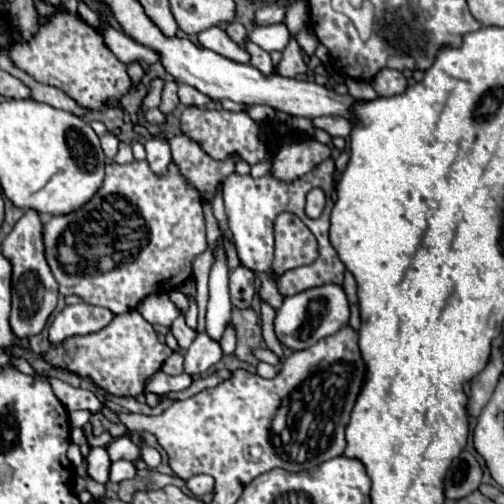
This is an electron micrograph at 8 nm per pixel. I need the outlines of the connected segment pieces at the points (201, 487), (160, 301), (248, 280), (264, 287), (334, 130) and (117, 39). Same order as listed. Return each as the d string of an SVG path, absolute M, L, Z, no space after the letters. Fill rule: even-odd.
M203 474L193 476L193 478L189 478L189 480L187 480L187 488L189 488L195 496L207 494L207 492L211 492L211 490L213 490L213 478L203 476Z
M167 294L147 296L137 306L137 310L149 324L163 324L163 326L171 326L171 322L177 318L177 314L181 314L181 310L177 310L177 306L173 306L173 302L167 298Z
M237 266L235 270L231 270L229 292L231 292L231 302L235 308L239 310L249 308L255 298L255 274L245 266Z
M259 274L259 278L261 278L261 288L259 288L259 296L261 296L261 300L267 300L273 308L279 308L281 302L283 302L283 296L277 292L277 286L275 286L273 276Z
M341 116L313 118L313 124L315 124L315 128L323 128L331 136L341 136L341 138L347 138L349 130L353 130L353 126L349 126L349 118L341 118Z
M107 26L103 28L103 40L105 44L109 46L109 50L123 62L123 64L129 64L133 60L143 60L147 64L153 64L153 62L159 62L157 58L157 52L153 54L153 50L137 44L135 40L127 38L123 32L115 30L113 26Z

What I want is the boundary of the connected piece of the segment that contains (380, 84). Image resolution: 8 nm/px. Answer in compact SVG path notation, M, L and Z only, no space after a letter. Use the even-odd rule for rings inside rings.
M381 70L373 80L371 80L371 86L375 88L375 92L379 96L397 96L397 94L403 94L407 90L407 78L399 72L399 70Z

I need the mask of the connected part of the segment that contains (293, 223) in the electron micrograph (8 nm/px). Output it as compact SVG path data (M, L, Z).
M283 212L275 220L275 272L305 266L317 258L317 240L313 232L291 212Z

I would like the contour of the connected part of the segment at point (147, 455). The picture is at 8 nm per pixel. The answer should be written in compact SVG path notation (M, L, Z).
M141 446L141 458L145 460L145 464L147 464L149 468L159 466L159 462L161 462L159 452L157 452L155 448L151 448L151 446Z

